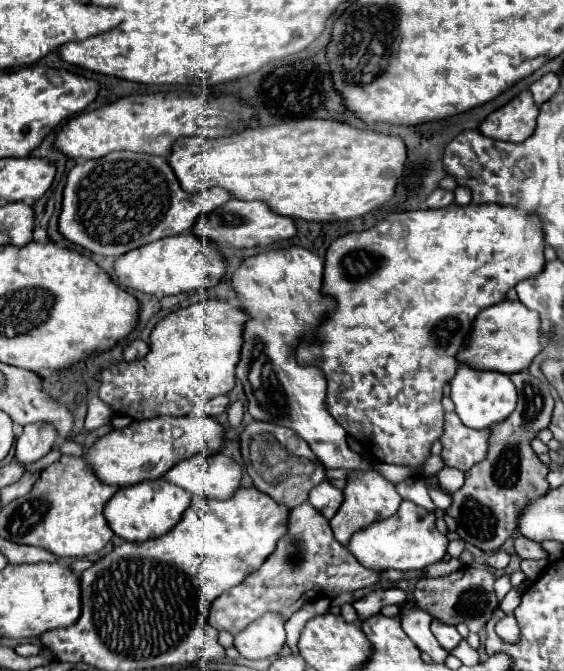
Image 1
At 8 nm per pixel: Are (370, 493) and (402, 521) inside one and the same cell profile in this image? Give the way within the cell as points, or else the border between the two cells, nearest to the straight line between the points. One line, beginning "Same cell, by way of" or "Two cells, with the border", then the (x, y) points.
Two cells, with the border (347, 548), (352, 537), (358, 531), (366, 529), (372, 523), (392, 517), (392, 515), (396, 514), (403, 501)

